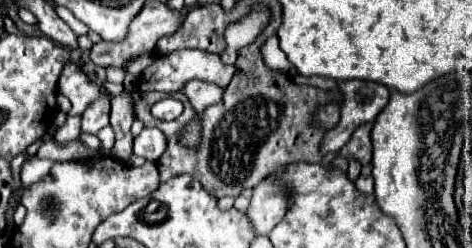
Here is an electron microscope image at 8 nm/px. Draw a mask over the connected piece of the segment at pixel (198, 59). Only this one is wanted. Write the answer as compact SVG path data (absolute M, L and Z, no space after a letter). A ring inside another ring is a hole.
M175 50L167 56L159 56L151 64L151 76L157 76L153 90L169 94L181 90L181 86L193 78L227 88L233 72L235 68L223 64L219 54L205 50Z

